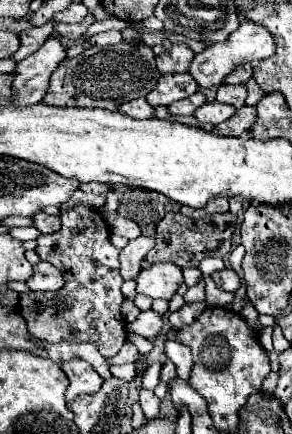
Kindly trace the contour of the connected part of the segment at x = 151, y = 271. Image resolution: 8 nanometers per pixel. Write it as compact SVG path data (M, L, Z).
M157 263L139 273L137 293L149 295L153 299L171 299L183 285L181 267L175 263Z

